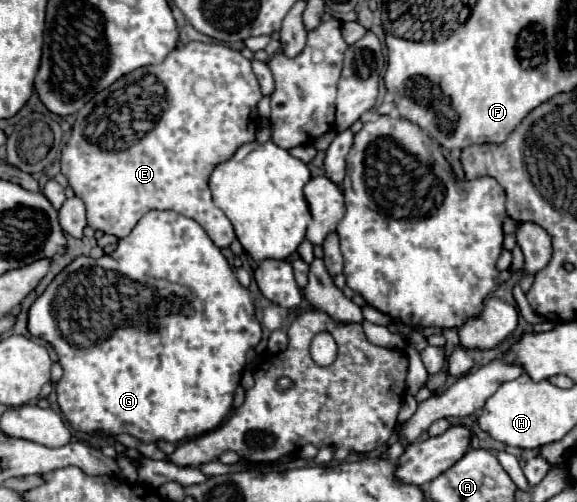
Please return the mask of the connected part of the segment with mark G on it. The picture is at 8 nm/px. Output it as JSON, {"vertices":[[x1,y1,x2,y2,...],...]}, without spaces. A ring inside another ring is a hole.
{"vertices":[[173,210,147,212,131,230,131,234,123,238,123,244,119,244,119,254,103,256,99,260,89,258,89,256,75,258,61,274,55,276,55,280,47,286,47,290,33,302,29,310,29,332,33,336,39,336,41,340,47,340,59,356,59,364,63,366,63,376,55,388,57,402,65,420,77,432,83,432,89,436,129,434,145,444,159,442,159,440,177,444,181,440,197,438,199,434,207,434,213,428,217,428,231,410,233,394,241,382,243,366,247,360,247,350,257,346,261,340,261,324,255,318,255,308,253,308,249,290,237,282,235,274,231,272,229,262,225,260,221,250,211,242,207,232,195,220,181,216]]}

